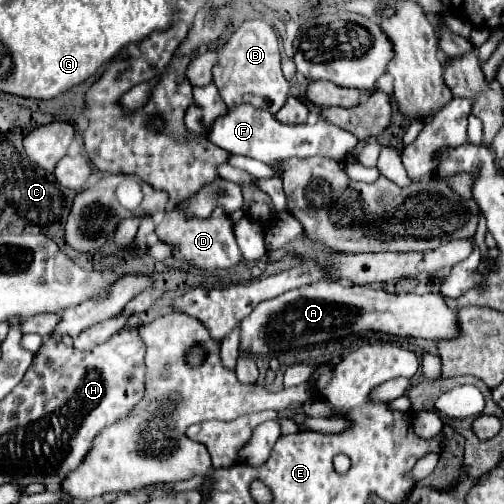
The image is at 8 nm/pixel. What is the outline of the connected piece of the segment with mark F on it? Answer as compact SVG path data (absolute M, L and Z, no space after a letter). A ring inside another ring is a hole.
M239 105L239 107L229 109L229 113L225 117L221 117L213 123L207 139L233 155L253 157L267 165L277 165L277 163L283 163L293 157L297 157L297 159L325 157L325 159L335 159L341 163L359 143L355 139L355 135L335 127L333 123L327 123L327 119L319 119L313 125L309 125L309 123L285 125L285 123L279 123L269 111L257 109L253 105Z

